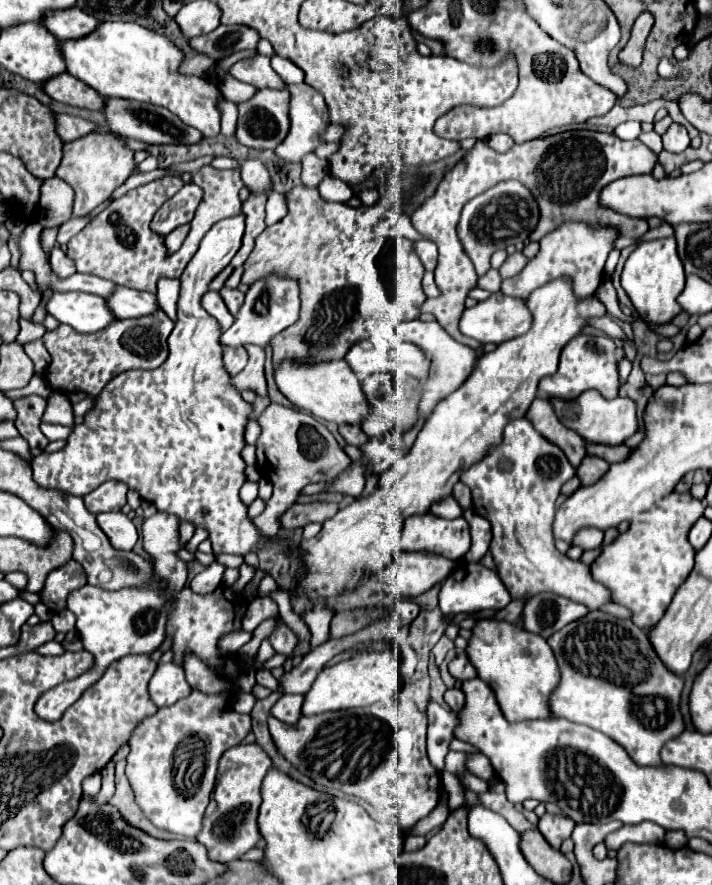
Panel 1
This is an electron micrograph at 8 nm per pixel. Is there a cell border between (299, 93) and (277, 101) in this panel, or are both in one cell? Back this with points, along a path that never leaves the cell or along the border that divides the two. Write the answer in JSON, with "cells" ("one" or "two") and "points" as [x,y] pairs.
{"cells":"two","points":[[275,149],[278,147],[278,144],[281,144],[281,141],[284,141],[290,129],[288,116],[289,94],[285,89]]}

